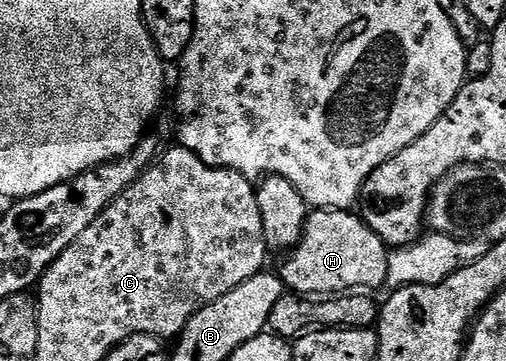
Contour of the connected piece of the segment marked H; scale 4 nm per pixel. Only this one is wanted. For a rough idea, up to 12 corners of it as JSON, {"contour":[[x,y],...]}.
{"contour":[[313,210],[279,268],[332,298],[386,287],[390,249],[353,210]]}

